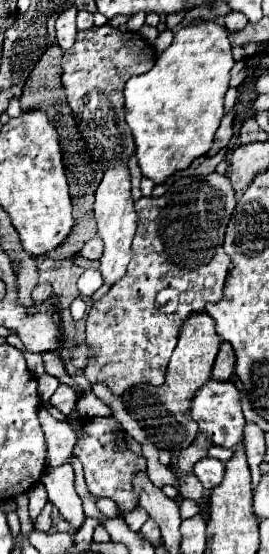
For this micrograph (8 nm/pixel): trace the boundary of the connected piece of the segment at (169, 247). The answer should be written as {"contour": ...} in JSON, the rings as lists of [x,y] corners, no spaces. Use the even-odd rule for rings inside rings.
{"contour":[[[209,173],[207,177],[181,177],[167,189],[165,195],[141,197],[135,201],[139,223],[133,237],[133,259],[127,273],[111,287],[109,293],[91,305],[87,315],[87,345],[93,349],[93,357],[83,375],[89,383],[105,383],[115,395],[121,395],[127,387],[137,383],[165,383],[165,369],[177,345],[183,321],[187,321],[193,313],[203,313],[207,303],[217,303],[223,295],[225,277],[231,265],[231,257],[223,251],[223,237],[235,203],[235,191],[229,177],[219,173]],[[167,288],[179,293],[177,310],[171,314],[163,313],[156,302],[157,293]]]}

